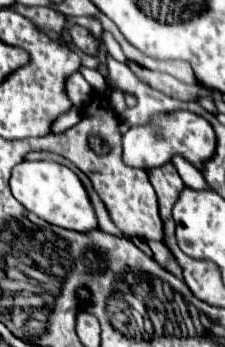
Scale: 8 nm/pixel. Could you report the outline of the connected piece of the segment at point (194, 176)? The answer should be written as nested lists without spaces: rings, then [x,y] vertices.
[[[174,155],[170,163],[178,169],[186,187],[194,187],[194,189],[206,189],[208,187],[208,183],[202,179],[202,173],[190,161],[186,161],[182,155]]]

